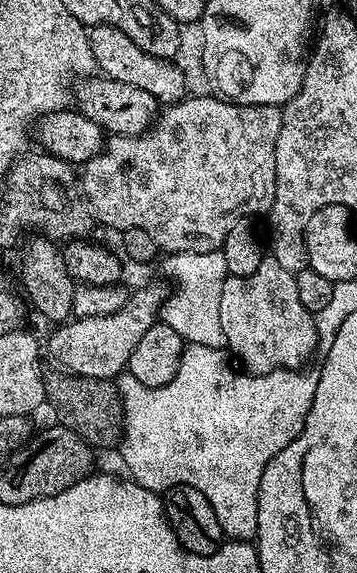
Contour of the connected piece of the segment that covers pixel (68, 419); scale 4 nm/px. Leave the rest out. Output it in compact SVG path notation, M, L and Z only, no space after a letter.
M62 369L48 370L45 375L45 399L55 410L58 426L77 433L92 448L111 447L123 438L123 398L110 379L72 375Z

